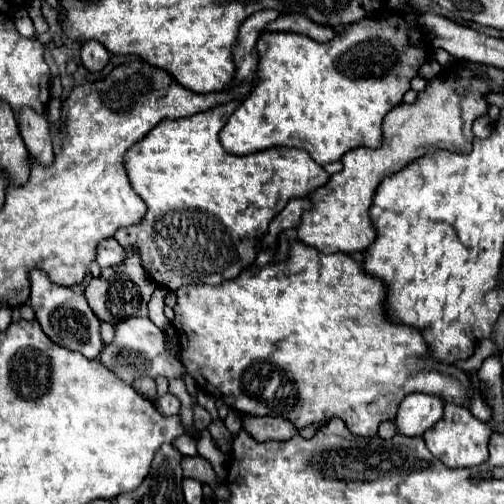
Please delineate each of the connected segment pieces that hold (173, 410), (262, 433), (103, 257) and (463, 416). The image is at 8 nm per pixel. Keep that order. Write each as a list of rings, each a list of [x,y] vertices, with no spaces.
[[[171,393],[163,395],[163,397],[157,397],[157,403],[155,403],[157,411],[163,413],[165,417],[171,417],[171,415],[177,415],[179,413],[179,399],[173,397]]]
[[[245,417],[243,427],[257,439],[257,441],[267,441],[267,439],[291,439],[297,435],[297,427],[291,425],[291,421],[281,419],[281,417]]]
[[[109,237],[107,241],[103,241],[103,243],[97,245],[97,257],[95,257],[95,261],[97,261],[99,267],[117,265],[123,259],[125,259],[125,249],[113,237]]]
[[[447,403],[443,417],[431,429],[427,429],[427,433],[423,433],[427,449],[447,467],[473,467],[487,461],[489,437],[491,437],[491,427],[473,417],[465,405],[455,405],[455,403]]]

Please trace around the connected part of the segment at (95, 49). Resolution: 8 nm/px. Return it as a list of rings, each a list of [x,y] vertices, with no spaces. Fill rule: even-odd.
[[[87,41],[81,47],[81,63],[91,73],[97,73],[109,63],[109,51],[97,41]]]

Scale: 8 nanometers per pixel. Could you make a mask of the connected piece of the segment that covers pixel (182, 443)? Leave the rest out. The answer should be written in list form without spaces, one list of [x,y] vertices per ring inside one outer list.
[[[181,435],[181,437],[177,437],[177,439],[173,441],[173,445],[175,445],[175,449],[177,449],[181,455],[189,455],[189,457],[197,455],[195,439],[189,437],[189,435]]]

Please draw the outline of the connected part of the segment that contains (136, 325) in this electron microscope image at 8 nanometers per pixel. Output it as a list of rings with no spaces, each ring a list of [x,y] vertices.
[[[127,319],[115,325],[115,339],[105,343],[99,361],[105,369],[111,369],[119,379],[133,385],[139,377],[165,377],[165,379],[183,379],[185,369],[177,357],[173,357],[165,347],[163,331],[151,323],[151,319]]]

